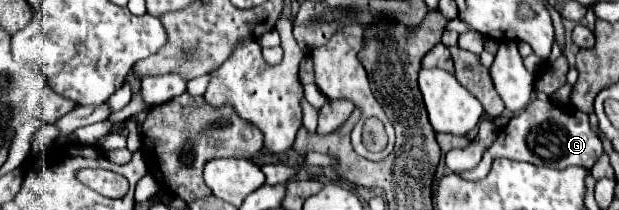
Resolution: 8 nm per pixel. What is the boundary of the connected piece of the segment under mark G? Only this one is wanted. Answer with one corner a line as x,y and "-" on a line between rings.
533,100
521,114
511,118
507,126
499,128
497,138
483,152
479,166
467,172
465,178
481,180
491,170
491,162
495,158
509,158
509,160
521,160
537,166
555,166
555,168
567,168
567,166
591,168
601,154
603,154
601,140
591,130
587,114
579,112
577,108
565,108
553,102

